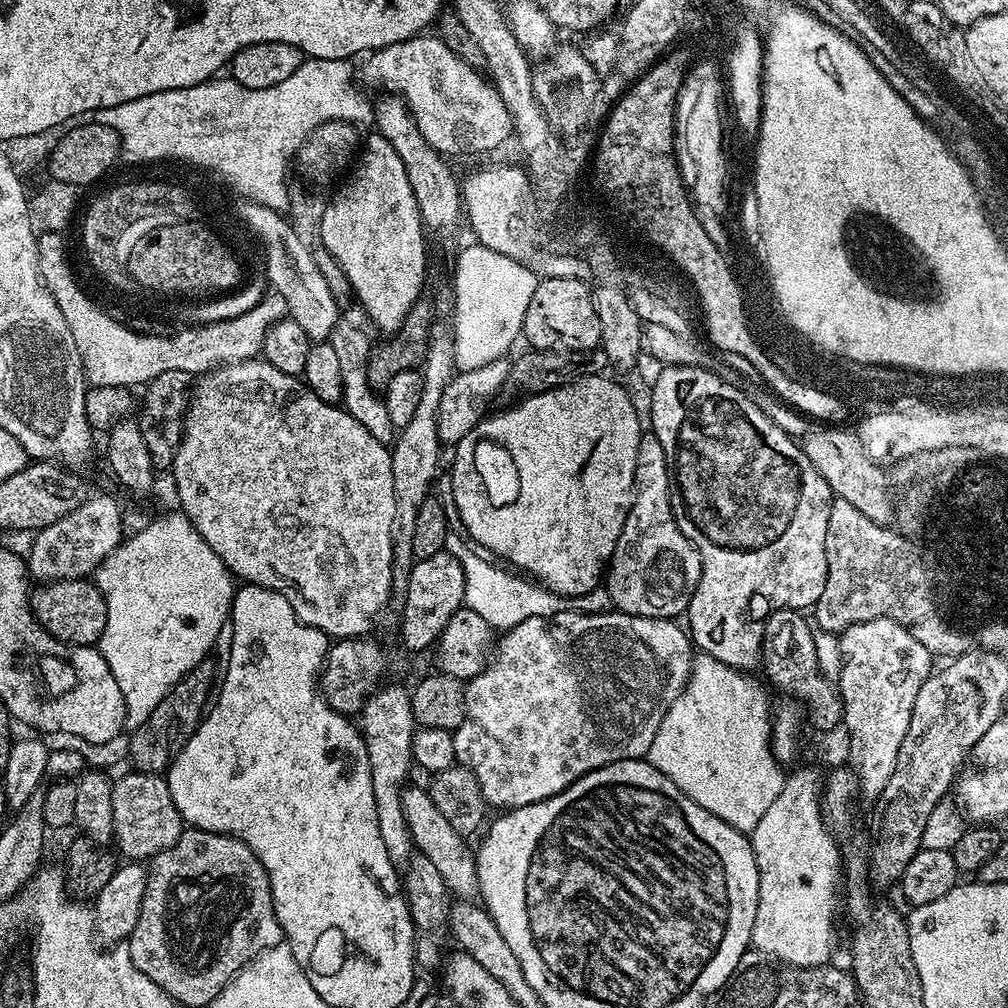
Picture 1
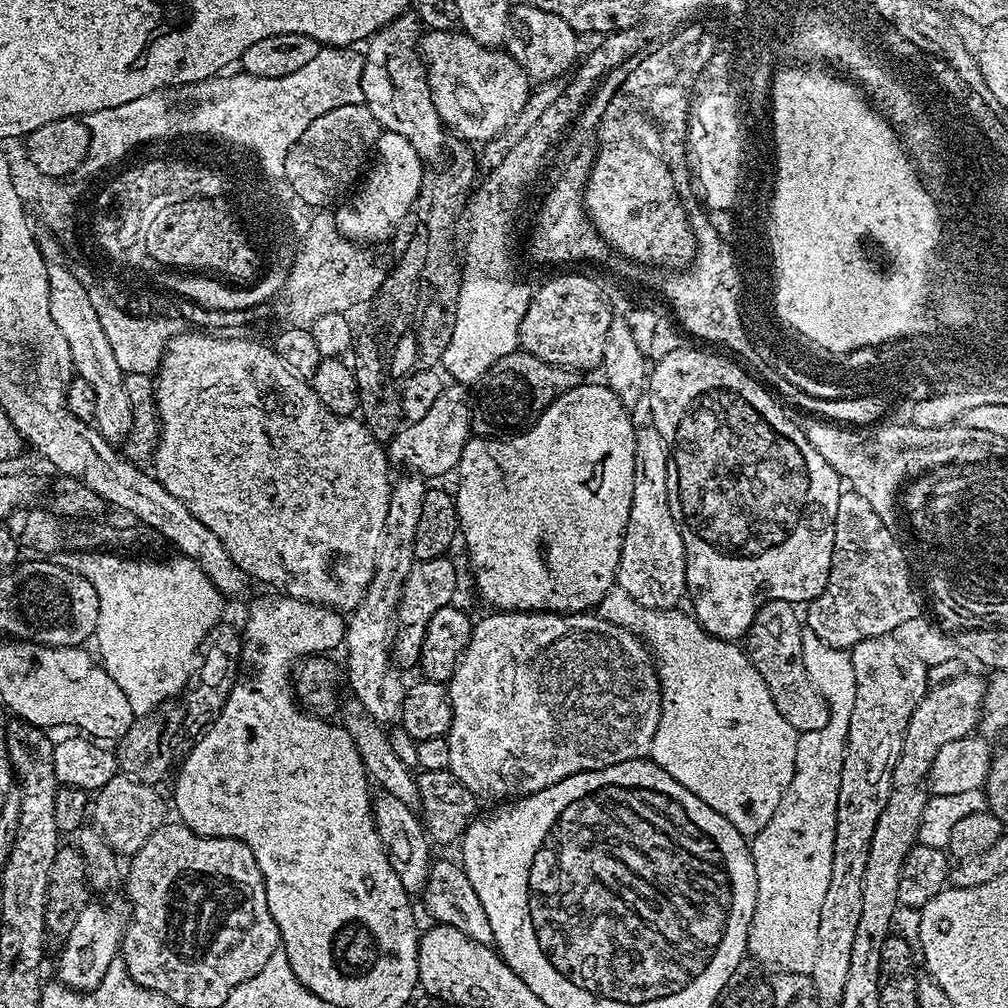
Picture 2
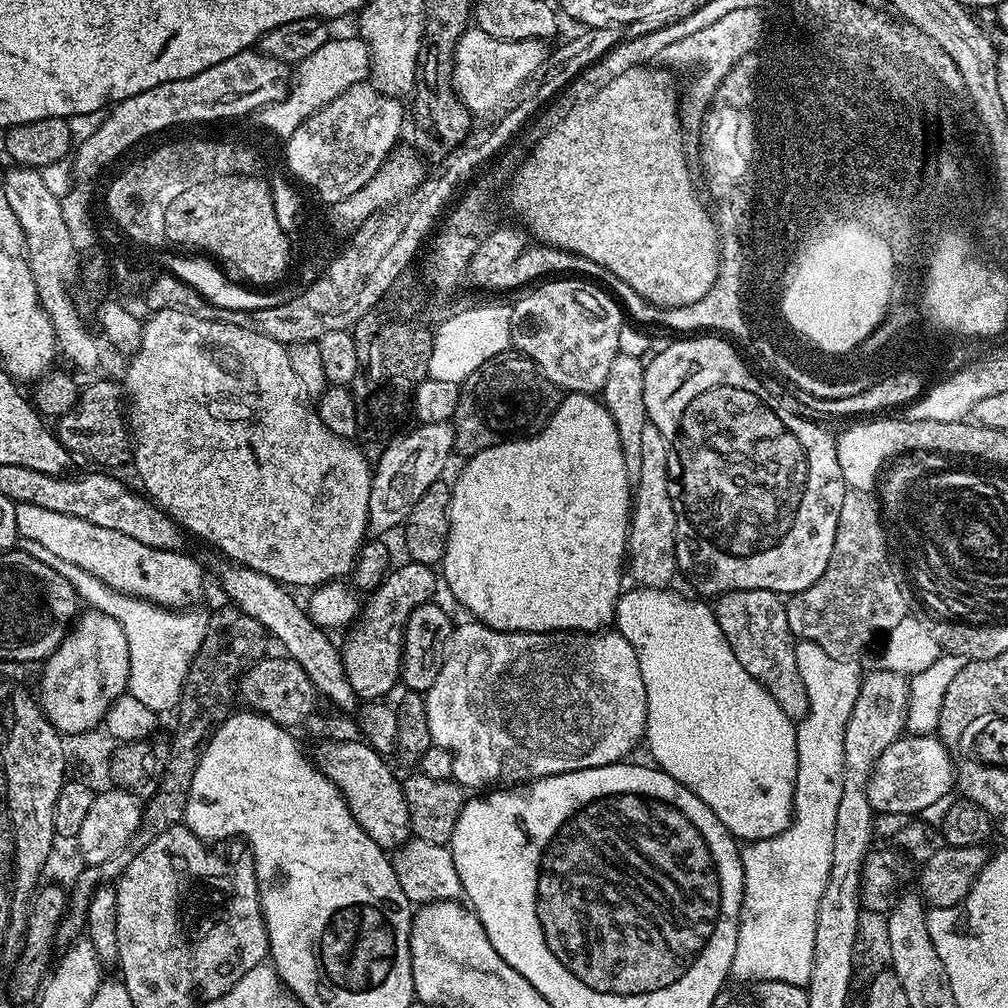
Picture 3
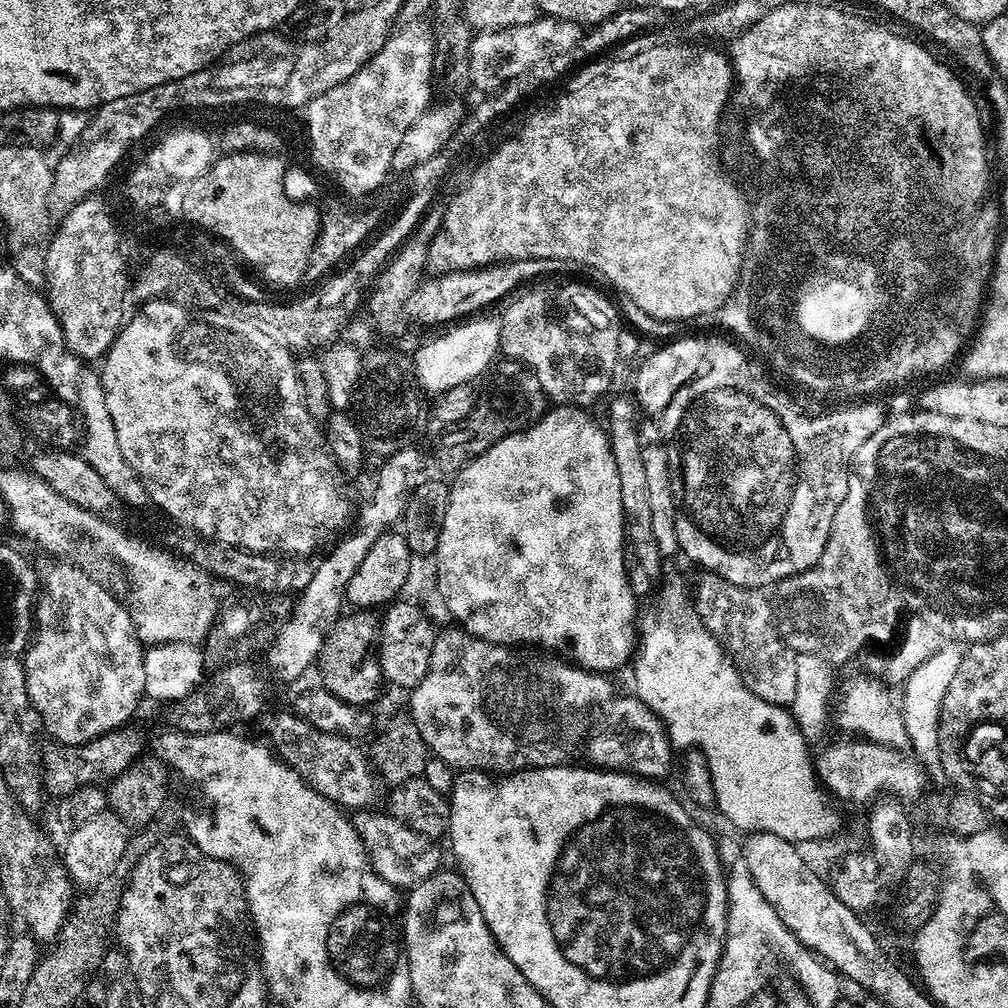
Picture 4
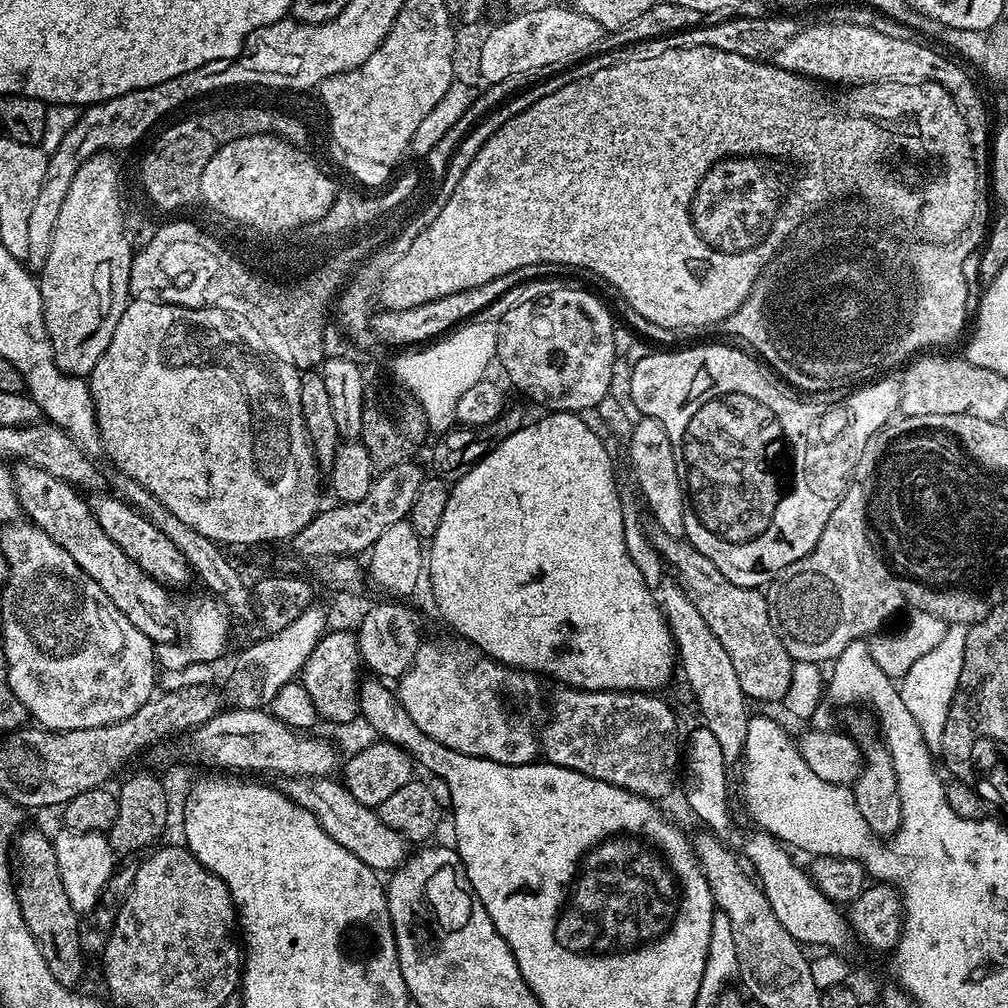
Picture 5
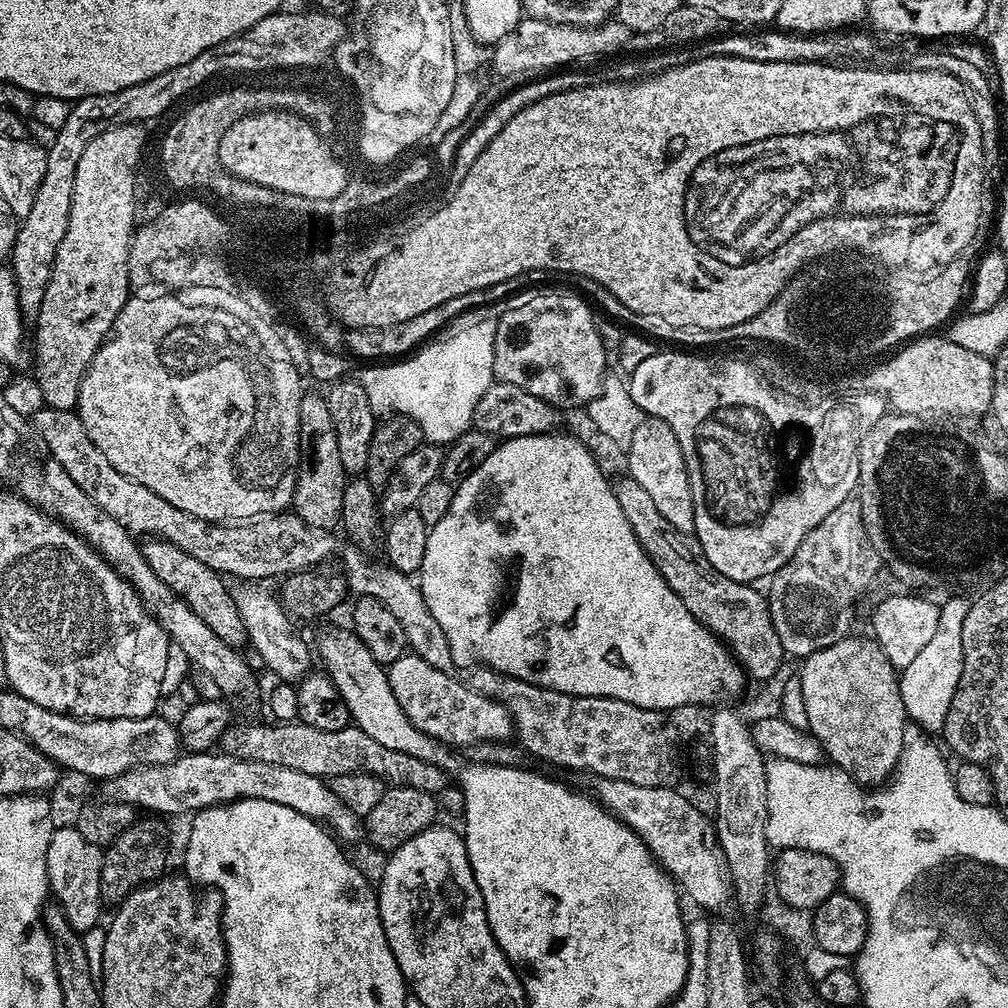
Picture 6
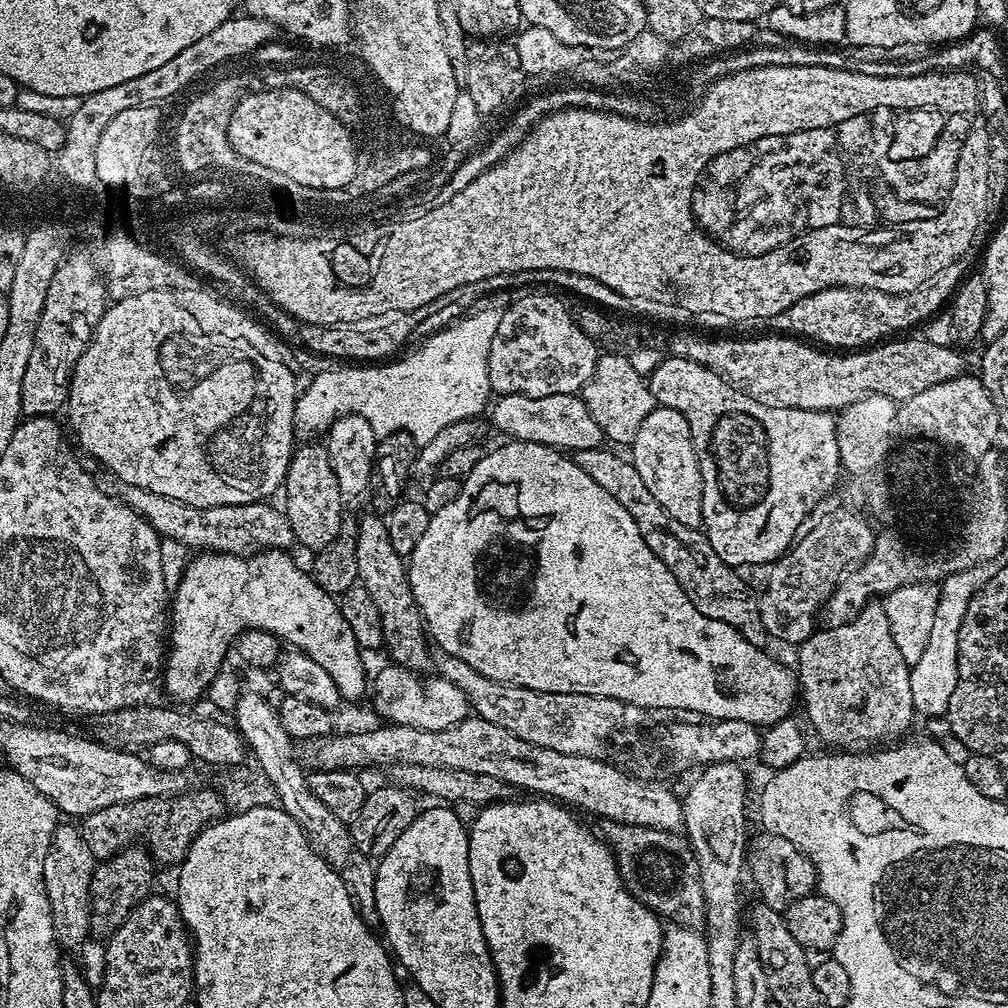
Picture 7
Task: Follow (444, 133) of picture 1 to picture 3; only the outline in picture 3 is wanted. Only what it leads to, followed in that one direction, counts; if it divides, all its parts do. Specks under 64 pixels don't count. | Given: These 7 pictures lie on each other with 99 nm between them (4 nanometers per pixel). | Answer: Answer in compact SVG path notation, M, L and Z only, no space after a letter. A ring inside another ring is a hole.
M470 26L457 40L456 53L453 55L453 86L471 113L495 113L509 103L510 94L519 92L521 86L539 70L549 51L549 45L543 40L503 40L486 34L478 26Z

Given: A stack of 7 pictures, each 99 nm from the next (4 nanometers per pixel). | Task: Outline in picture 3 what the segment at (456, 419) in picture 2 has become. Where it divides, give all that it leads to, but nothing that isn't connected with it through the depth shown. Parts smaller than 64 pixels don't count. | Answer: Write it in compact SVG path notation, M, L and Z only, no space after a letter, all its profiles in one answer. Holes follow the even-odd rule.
M420 424L413 432L397 435L384 448L380 461L375 461L368 507L368 531L384 534L391 528L399 529L410 514L414 502L430 490L436 480L445 475L444 467L454 456L456 443L452 424Z

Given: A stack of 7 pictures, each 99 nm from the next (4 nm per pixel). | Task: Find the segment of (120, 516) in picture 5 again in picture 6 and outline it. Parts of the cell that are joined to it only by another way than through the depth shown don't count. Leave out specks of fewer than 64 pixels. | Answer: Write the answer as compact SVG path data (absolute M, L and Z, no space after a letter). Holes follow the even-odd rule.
M148 538L142 544L146 565L190 608L202 621L206 622L214 634L222 638L222 642L240 646L248 639L242 618L232 601L232 593L225 577L219 572L210 570L206 562L198 562L194 554L186 554L186 550L178 550L170 542L159 538Z

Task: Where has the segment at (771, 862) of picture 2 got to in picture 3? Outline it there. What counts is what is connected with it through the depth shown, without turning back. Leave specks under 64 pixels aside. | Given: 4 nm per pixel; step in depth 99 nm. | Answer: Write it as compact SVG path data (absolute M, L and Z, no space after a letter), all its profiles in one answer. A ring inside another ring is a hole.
M796 640L794 659L798 662L798 674L802 674L802 682L806 686L808 713L796 724L798 770L792 799L792 821L787 830L774 838L753 840L740 848L744 897L738 926L738 946L734 946L731 970L731 975L735 979L737 976L740 982L781 980L807 985L810 972L814 970L816 911L832 869L836 811L844 793L844 735L846 722L850 722L850 714L854 710L854 702L858 702L862 671L855 659L826 654L818 642L809 640Z

